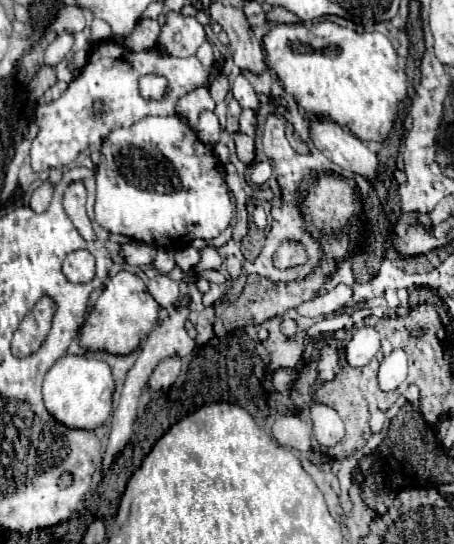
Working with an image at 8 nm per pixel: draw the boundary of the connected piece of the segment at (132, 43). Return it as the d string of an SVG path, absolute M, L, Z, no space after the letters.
M142 20L142 24L138 24L134 32L124 40L124 46L134 52L152 48L158 42L158 34L160 34L160 24L156 20Z

